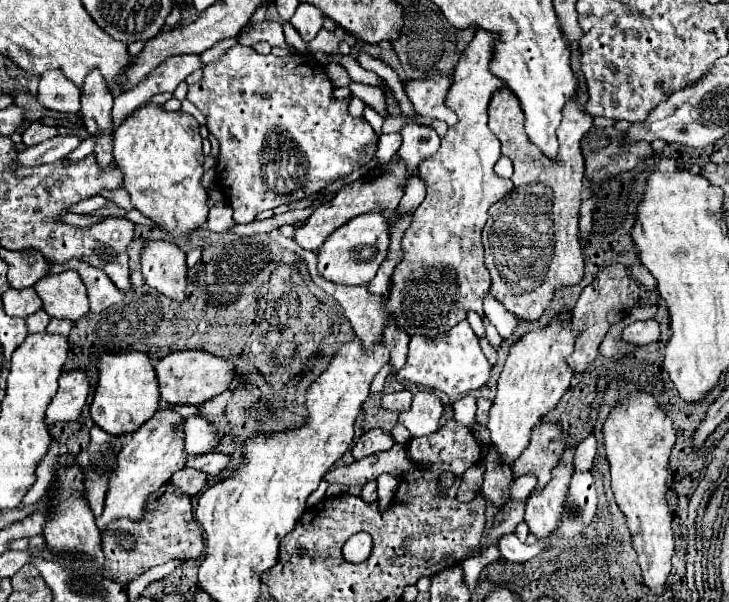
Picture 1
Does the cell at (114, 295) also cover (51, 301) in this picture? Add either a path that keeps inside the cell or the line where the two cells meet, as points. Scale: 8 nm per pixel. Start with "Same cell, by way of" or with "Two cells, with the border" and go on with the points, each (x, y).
Two cells, with the border (60, 271), (72, 269), (79, 274), (79, 277), (82, 279), (82, 282), (84, 283), (84, 286), (86, 286), (87, 295), (90, 303), (90, 313)

